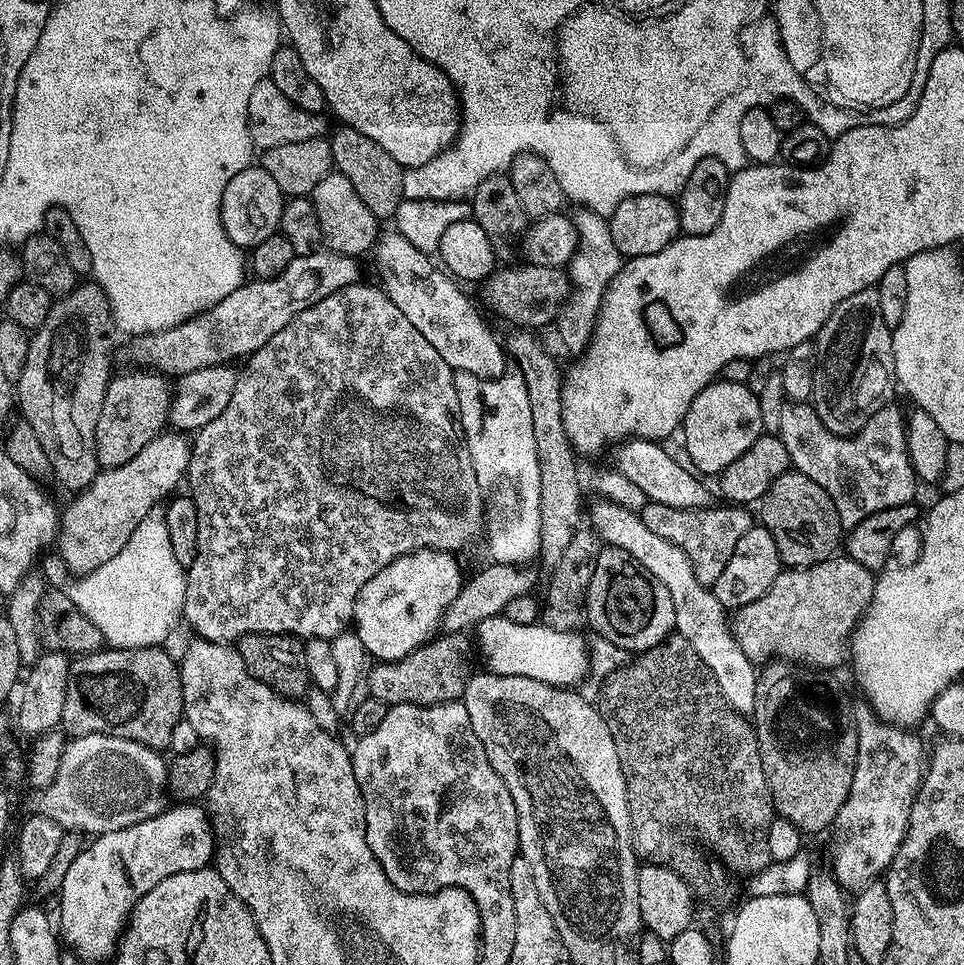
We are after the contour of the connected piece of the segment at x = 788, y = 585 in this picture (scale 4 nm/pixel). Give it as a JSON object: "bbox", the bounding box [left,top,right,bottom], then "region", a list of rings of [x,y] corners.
{"bbox":[730,554,876,670],"region":[[[837,554],[831,556],[829,560],[823,560],[814,566],[806,566],[805,568],[785,567],[778,574],[778,578],[774,578],[774,582],[770,586],[770,590],[766,590],[766,594],[762,594],[762,598],[758,598],[746,606],[735,609],[734,615],[730,620],[732,637],[738,642],[738,646],[742,646],[742,654],[746,654],[746,658],[750,658],[752,663],[757,666],[763,666],[779,658],[781,661],[795,662],[801,666],[815,666],[820,670],[833,670],[832,668],[838,667],[843,660],[847,661],[849,659],[852,633],[856,631],[856,626],[864,617],[864,613],[867,612],[868,607],[872,605],[872,595],[874,594],[875,585],[876,576],[874,573],[866,566],[862,566],[858,562],[854,562],[847,556],[847,554]]]}

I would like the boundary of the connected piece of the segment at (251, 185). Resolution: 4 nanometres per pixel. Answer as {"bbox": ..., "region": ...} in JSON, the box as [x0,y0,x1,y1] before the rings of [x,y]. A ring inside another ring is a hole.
{"bbox":[220,166,285,250],"region":[[[249,166],[234,174],[234,178],[226,182],[226,190],[222,190],[220,203],[220,221],[226,238],[242,250],[251,250],[258,242],[266,242],[266,238],[277,235],[285,199],[284,192],[278,190],[278,182],[266,174],[263,166]]]}

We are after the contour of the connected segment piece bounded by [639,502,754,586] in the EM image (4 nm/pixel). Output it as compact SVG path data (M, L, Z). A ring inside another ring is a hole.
M651 502L645 503L645 505L645 508L639 509L642 522L646 522L646 526L650 526L652 533L658 534L661 538L666 538L666 542L678 546L678 550L682 550L686 554L686 558L690 558L690 566L694 566L694 574L698 578L698 582L702 582L706 586L718 582L718 574L722 574L726 562L730 562L730 554L734 554L734 546L738 546L742 534L746 534L746 530L750 530L754 526L753 513L751 516L748 513L751 511L747 507L727 502L721 503L721 508L716 508L717 506L675 508Z

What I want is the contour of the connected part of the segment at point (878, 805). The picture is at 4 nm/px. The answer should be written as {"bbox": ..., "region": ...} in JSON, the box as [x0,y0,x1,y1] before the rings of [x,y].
{"bbox":[831,702,926,894],"region":[[[867,702],[852,704],[852,716],[856,719],[856,733],[858,734],[858,758],[854,766],[854,782],[850,782],[848,800],[842,802],[842,810],[838,810],[836,823],[836,841],[832,844],[831,875],[840,887],[855,894],[866,885],[879,881],[887,873],[893,858],[908,833],[908,823],[912,813],[912,804],[916,800],[916,793],[920,790],[920,781],[926,771],[926,748],[920,745],[915,731],[904,726],[885,724],[877,716],[876,711]]]}

